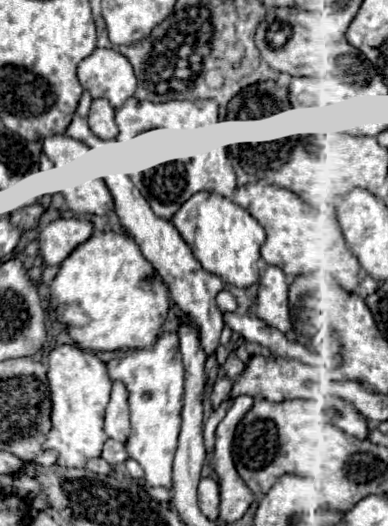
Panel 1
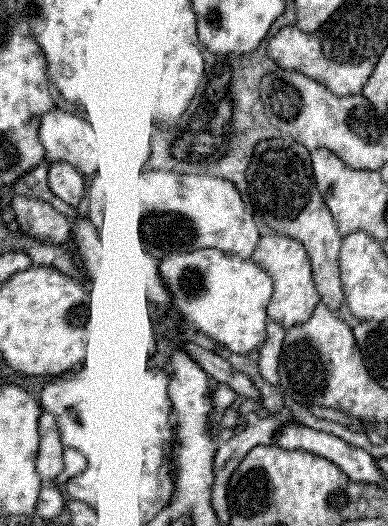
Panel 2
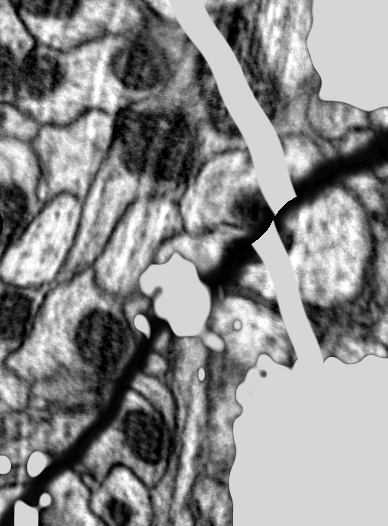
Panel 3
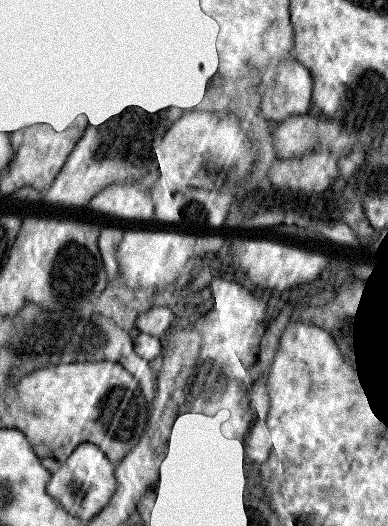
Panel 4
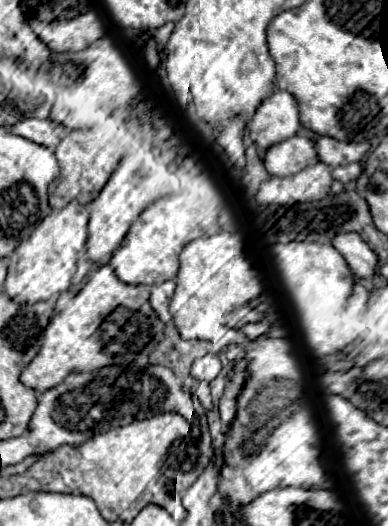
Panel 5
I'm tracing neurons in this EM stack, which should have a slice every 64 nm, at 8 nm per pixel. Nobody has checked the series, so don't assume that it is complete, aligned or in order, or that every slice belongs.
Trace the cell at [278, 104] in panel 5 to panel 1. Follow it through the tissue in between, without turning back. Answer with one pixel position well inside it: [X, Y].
[106, 75]

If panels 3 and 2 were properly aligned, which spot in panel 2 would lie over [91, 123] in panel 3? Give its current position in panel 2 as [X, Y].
[330, 162]

